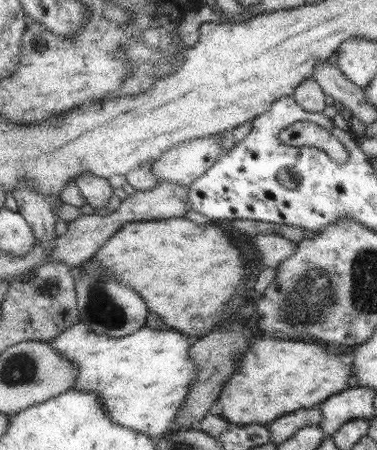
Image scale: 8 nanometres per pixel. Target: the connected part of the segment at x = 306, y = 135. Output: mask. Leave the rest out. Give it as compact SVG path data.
M298 122L293 124L288 128L285 128L281 132L281 141L284 144L289 144L292 146L301 146L301 145L316 145L321 149L324 149L332 158L332 161L337 163L344 164L347 163L349 158L349 152L347 148L334 136L329 130L326 130L314 122Z

